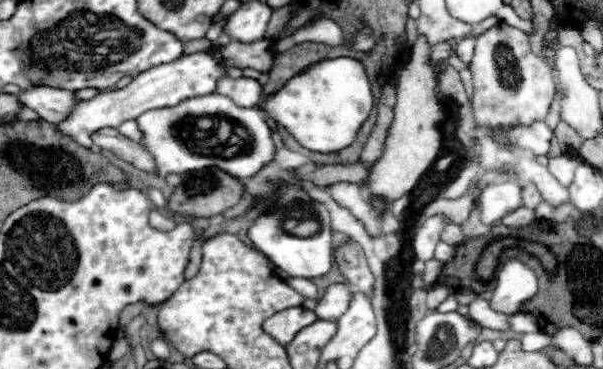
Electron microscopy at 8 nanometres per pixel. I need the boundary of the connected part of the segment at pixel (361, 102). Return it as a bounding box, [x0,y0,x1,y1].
[217,58,373,154]

